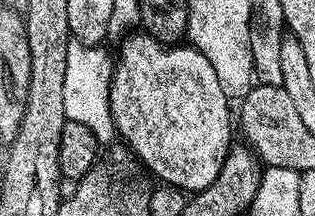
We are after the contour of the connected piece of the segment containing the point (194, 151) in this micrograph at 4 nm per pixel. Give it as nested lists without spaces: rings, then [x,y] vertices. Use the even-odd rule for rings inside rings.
[[[142,31],[135,32],[130,36],[125,38],[127,41],[123,43],[122,50],[119,51],[118,55],[116,53],[110,85],[111,117],[114,120],[117,136],[119,138],[123,137],[127,141],[123,142],[132,150],[133,156],[137,160],[139,157],[159,177],[157,179],[159,182],[172,185],[175,189],[181,189],[190,195],[199,193],[209,187],[216,177],[220,175],[225,157],[229,155],[232,148],[232,141],[230,141],[230,121],[232,125],[232,109],[230,113],[231,98],[227,97],[224,87],[220,87],[220,78],[216,76],[216,70],[212,67],[212,63],[208,63],[208,59],[204,59],[204,55],[199,49],[193,47],[185,47],[186,49],[182,49],[183,47],[164,47],[161,41]]]

